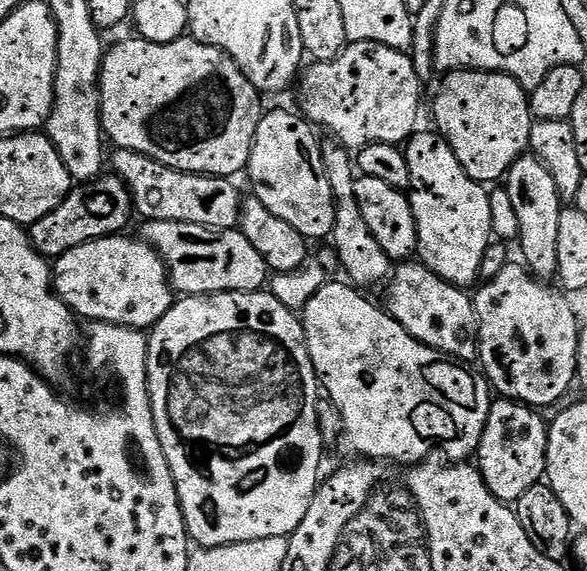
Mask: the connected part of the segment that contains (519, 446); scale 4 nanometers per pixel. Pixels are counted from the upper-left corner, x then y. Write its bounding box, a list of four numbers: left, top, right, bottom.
[476,399,548,503]

